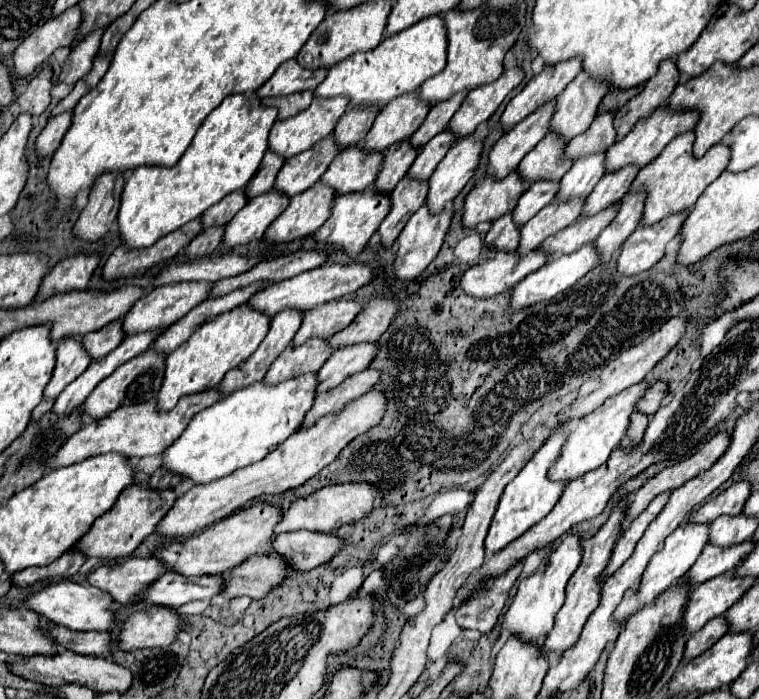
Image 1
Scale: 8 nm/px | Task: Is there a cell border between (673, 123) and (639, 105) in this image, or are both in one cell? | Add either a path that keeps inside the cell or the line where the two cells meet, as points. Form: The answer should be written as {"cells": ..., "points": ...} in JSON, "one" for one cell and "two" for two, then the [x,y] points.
{"cells":"two","points":[[617,141],[625,138],[636,127],[638,122],[652,116],[654,110],[666,106]]}

